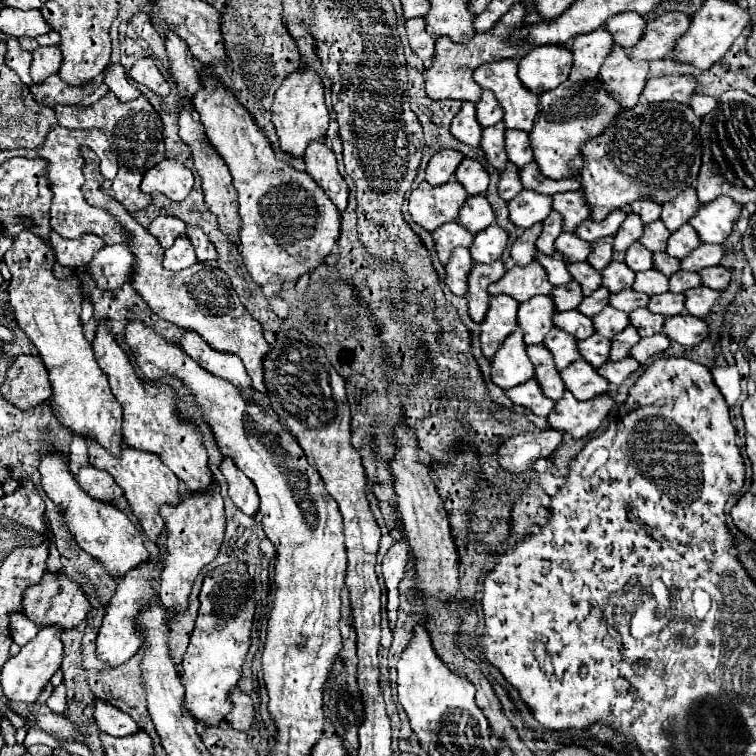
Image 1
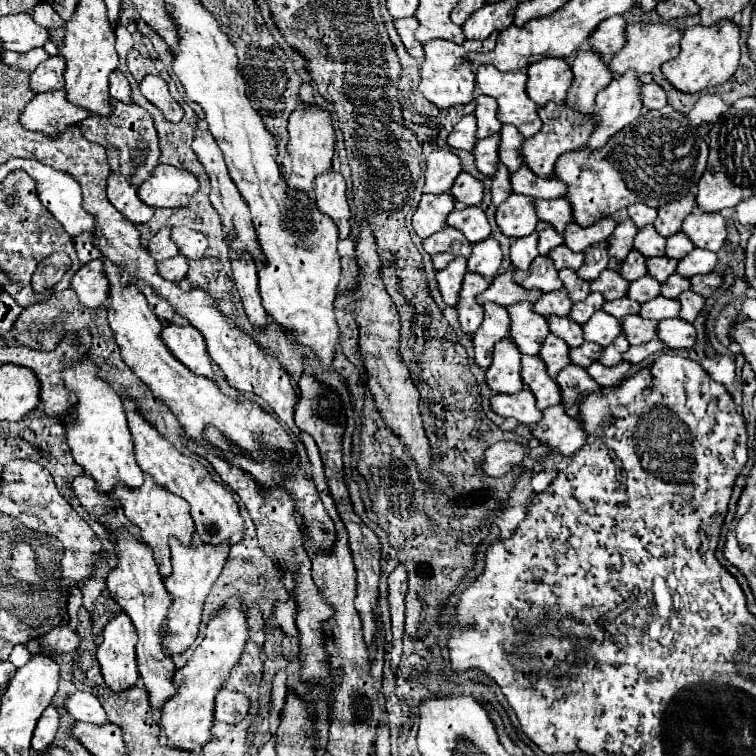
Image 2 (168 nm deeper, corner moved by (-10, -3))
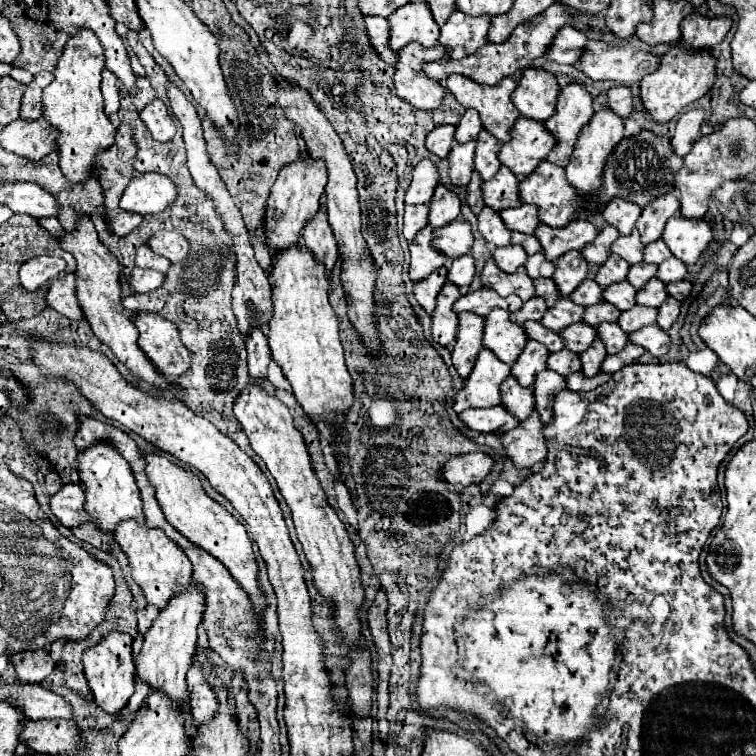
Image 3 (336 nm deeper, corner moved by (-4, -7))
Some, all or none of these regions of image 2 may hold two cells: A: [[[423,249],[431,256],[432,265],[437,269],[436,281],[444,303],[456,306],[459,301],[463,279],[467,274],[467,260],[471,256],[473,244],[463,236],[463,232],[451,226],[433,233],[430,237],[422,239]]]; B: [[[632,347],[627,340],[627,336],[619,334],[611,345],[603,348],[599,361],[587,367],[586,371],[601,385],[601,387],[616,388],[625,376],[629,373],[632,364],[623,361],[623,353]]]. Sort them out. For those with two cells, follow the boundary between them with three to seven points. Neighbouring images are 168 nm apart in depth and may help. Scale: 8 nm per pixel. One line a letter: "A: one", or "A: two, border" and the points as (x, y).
A: two, border (467, 258), (456, 256), (438, 272)
B: two, border (621, 359), (616, 364), (610, 366), (597, 362)

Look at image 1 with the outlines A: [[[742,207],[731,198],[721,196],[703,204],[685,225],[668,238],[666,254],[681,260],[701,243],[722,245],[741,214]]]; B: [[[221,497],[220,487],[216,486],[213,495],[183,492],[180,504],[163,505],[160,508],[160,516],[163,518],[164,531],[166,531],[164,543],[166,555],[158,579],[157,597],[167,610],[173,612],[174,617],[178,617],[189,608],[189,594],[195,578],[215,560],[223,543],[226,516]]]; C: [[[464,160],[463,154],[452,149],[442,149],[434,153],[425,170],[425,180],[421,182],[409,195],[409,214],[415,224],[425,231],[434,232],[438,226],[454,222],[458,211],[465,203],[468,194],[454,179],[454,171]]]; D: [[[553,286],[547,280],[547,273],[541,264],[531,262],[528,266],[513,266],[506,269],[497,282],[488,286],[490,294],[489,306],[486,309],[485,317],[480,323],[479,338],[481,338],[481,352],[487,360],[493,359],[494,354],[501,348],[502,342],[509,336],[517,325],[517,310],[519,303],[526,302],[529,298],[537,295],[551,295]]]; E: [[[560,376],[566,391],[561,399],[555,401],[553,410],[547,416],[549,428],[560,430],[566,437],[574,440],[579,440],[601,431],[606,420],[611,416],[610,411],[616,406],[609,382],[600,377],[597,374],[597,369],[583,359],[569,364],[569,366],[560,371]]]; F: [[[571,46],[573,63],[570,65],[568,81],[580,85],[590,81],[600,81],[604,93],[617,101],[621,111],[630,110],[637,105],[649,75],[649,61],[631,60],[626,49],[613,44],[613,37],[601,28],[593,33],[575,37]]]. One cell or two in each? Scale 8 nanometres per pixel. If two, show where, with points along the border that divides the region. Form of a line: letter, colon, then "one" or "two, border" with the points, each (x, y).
A: two, border (686, 223), (692, 227), (696, 236), (702, 242)
B: one
C: two, border (424, 181), (431, 185), (454, 181)
D: two, border (490, 296), (504, 294), (519, 302)
E: two, border (566, 391), (577, 400), (588, 400), (601, 393), (610, 392)
F: two, border (614, 45), (598, 69), (597, 79)

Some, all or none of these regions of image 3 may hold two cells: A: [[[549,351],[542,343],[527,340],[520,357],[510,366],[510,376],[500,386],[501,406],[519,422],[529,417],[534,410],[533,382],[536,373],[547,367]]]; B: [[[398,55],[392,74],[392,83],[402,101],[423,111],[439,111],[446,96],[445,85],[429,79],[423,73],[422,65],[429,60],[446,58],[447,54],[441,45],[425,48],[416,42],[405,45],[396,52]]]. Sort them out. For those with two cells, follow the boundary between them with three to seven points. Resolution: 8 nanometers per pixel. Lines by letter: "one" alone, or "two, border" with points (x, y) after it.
A: two, border (510, 376), (520, 384), (531, 388)
B: one

